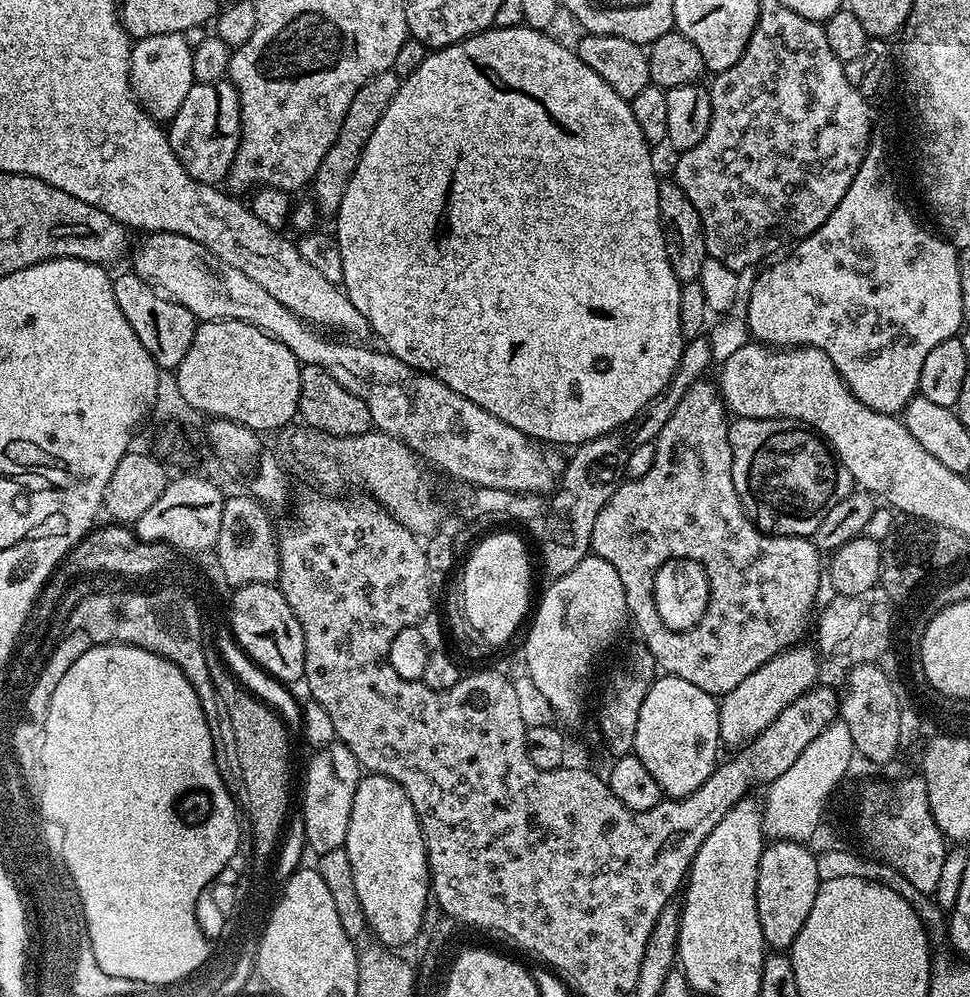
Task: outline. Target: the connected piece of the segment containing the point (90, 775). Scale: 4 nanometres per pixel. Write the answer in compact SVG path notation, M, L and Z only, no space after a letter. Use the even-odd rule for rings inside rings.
M93 644L78 662L74 662L74 666L70 666L70 670L66 670L49 702L44 757L40 760L44 812L62 834L62 850L68 851L68 861L76 872L76 884L80 884L80 892L84 892L88 920L92 920L92 940L98 941L100 961L105 961L110 971L118 976L122 972L146 972L148 980L164 981L184 975L184 971L199 963L202 942L192 923L192 903L201 884L209 883L212 873L228 860L230 846L236 844L238 825L235 818L230 818L228 796L220 796L220 786L212 786L212 748L217 741L212 736L211 727L213 725L202 710L202 702L186 674L157 652L142 650L133 644Z

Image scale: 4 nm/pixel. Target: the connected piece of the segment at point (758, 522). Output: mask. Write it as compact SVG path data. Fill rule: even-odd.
M736 418L729 423L728 441L730 442L730 454L732 455L734 490L738 490L738 498L744 507L744 513L752 519L753 524L761 532L775 534L777 536L811 537L812 533L818 530L820 517L825 516L830 510L834 510L834 506L838 506L838 502L842 502L842 498L846 498L854 491L854 481L850 470L846 470L846 466L842 466L842 462L836 457L835 452L811 428L798 424L794 420L783 420L782 418Z

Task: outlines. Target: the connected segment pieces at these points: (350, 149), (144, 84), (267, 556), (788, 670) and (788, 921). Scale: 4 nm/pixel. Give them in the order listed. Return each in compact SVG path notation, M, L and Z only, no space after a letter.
M392 70L379 72L366 81L358 94L354 94L354 102L350 102L350 110L346 110L342 126L338 126L338 138L334 138L334 146L326 150L322 166L318 166L310 185L310 192L316 195L314 207L321 217L335 217L336 211L342 206L342 197L346 194L346 186L350 186L350 178L354 178L354 170L362 158L362 150L366 150L366 142L370 142L370 134L374 134L374 126L378 126L386 106L390 106L394 94L398 94L401 83L401 77Z
M182 32L154 34L150 38L136 40L132 46L130 74L132 94L145 112L157 122L171 121L172 116L182 106L186 94L190 94L194 83L192 78L192 48L187 44Z
M232 500L224 513L224 529L220 537L220 560L230 580L245 580L247 584L271 584L280 578L280 545L277 529L272 529L269 509L251 500Z
M804 642L797 643L795 646L780 652L770 662L758 666L754 674L742 678L734 690L730 690L726 695L719 697L718 703L720 713L718 714L718 726L720 727L720 742L725 749L739 749L747 746L790 702L802 698L811 688L817 687L820 676L820 666L822 667L821 657L815 647L807 648Z
M777 840L769 843L758 862L756 905L758 922L762 926L764 943L772 950L791 949L798 930L806 923L814 906L814 894L822 879L822 868L816 865L816 856L807 843L798 840Z

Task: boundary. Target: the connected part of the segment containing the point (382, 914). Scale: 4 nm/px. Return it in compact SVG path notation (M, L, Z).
M361 775L343 848L350 858L350 870L354 870L354 886L358 890L358 902L362 902L365 925L380 939L377 941L381 945L392 950L403 949L415 936L421 935L424 911L428 904L430 908L430 881L420 819L410 798L406 798L406 790L402 790L398 782L385 776Z

